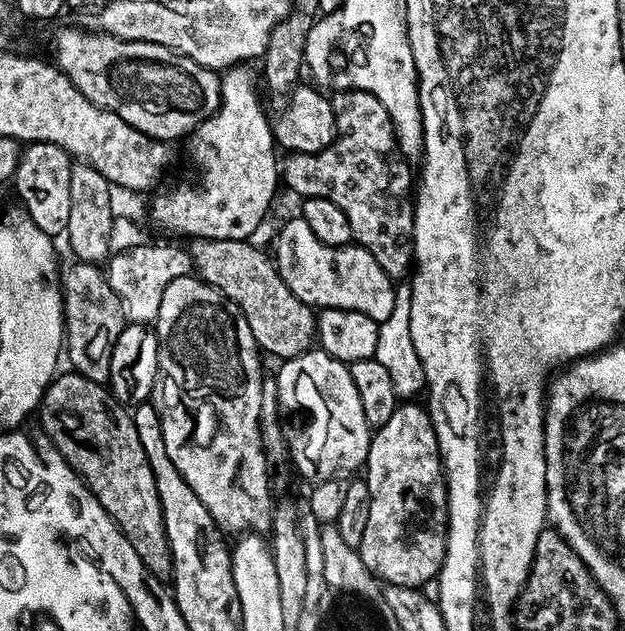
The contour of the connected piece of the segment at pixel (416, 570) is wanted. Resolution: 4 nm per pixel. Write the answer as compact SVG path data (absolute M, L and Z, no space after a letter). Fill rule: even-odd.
M414 400L403 401L392 412L388 424L379 426L373 431L364 467L364 480L368 484L368 496L370 497L370 503L368 504L368 525L364 528L364 536L357 539L356 542L358 555L362 557L364 564L371 570L375 578L392 586L412 586L415 588L420 588L428 580L437 578L439 572L442 570L444 556L446 555L446 525L448 524L446 474L442 470L442 457L438 451L436 432L434 431L434 425L430 419L429 409L427 409L425 405L417 406L418 404L419 403Z

